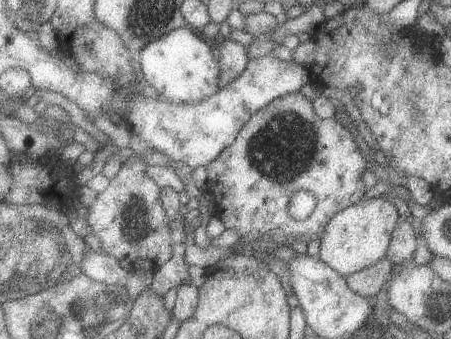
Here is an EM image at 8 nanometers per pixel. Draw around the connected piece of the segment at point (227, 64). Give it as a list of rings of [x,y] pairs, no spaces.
[[[229,36],[219,39],[217,46],[220,52],[220,61],[224,69],[222,88],[225,88],[248,69],[252,56],[248,47],[245,47],[243,43],[239,43],[239,41],[235,41]]]

